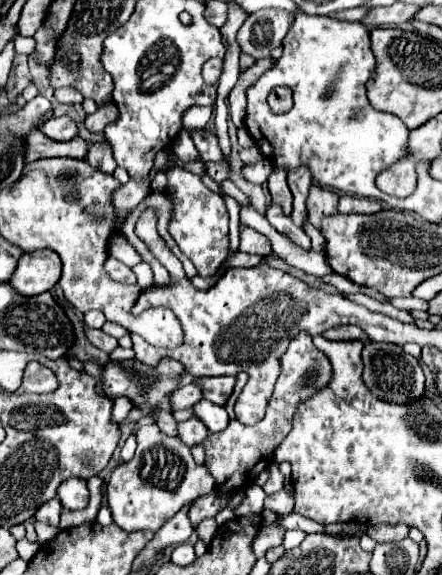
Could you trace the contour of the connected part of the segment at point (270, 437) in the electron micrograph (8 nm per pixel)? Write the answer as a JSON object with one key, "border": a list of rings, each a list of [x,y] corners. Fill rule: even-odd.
{"border":[[[300,333],[288,347],[288,351],[280,357],[280,365],[282,365],[282,373],[274,385],[274,393],[270,397],[268,409],[266,409],[266,417],[248,427],[248,425],[240,425],[234,419],[234,401],[240,393],[240,389],[246,383],[246,373],[238,373],[236,375],[236,387],[234,387],[234,395],[230,395],[230,399],[226,401],[226,411],[230,415],[230,423],[224,431],[220,433],[210,433],[206,437],[204,443],[204,453],[206,453],[206,461],[204,465],[208,467],[208,471],[212,473],[212,477],[216,479],[216,489],[220,493],[230,493],[230,491],[242,491],[246,487],[250,487],[254,483],[254,479],[272,463],[274,459],[274,449],[278,447],[278,443],[282,443],[282,439],[290,433],[292,427],[292,417],[294,411],[298,409],[298,405],[306,399],[310,399],[310,395],[316,395],[318,391],[322,391],[322,387],[328,387],[330,379],[332,379],[332,367],[330,367],[330,359],[318,351],[312,343],[312,337],[306,333]]]}

